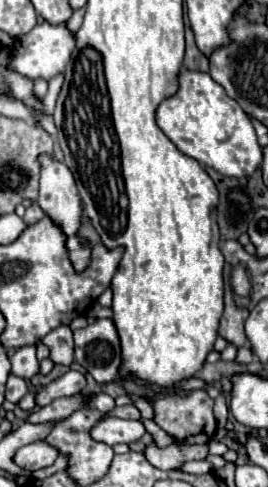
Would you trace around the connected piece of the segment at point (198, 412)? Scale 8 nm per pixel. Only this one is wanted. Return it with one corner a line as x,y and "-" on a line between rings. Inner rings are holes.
193,390
187,396
167,392
157,396
147,396
147,400
153,406
153,422
167,432
169,438
175,440
175,444
209,444
217,430
217,420
213,416
214,400
210,398
206,390

